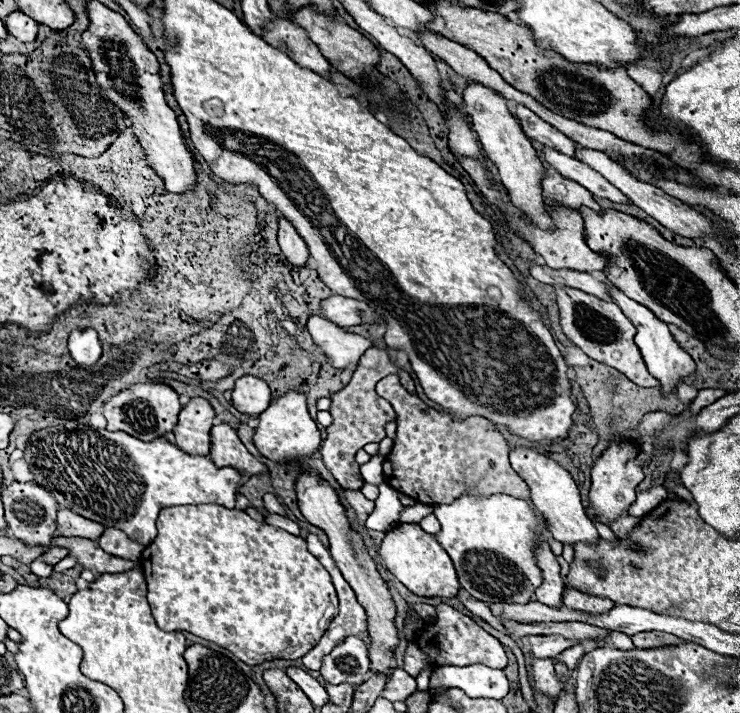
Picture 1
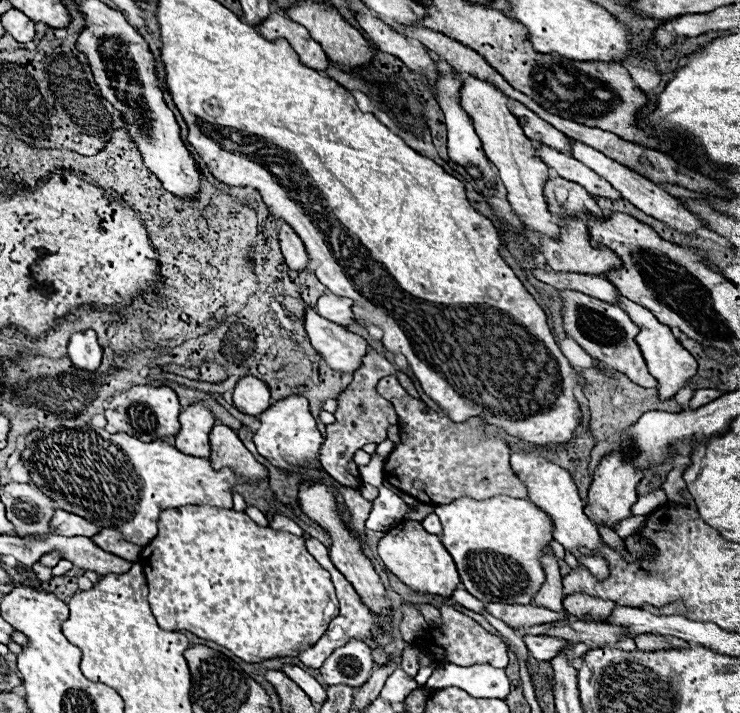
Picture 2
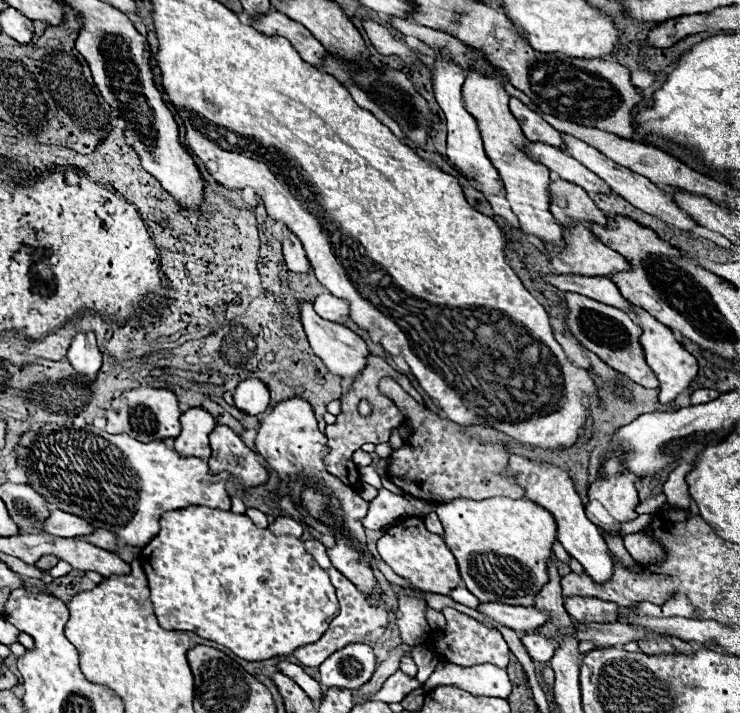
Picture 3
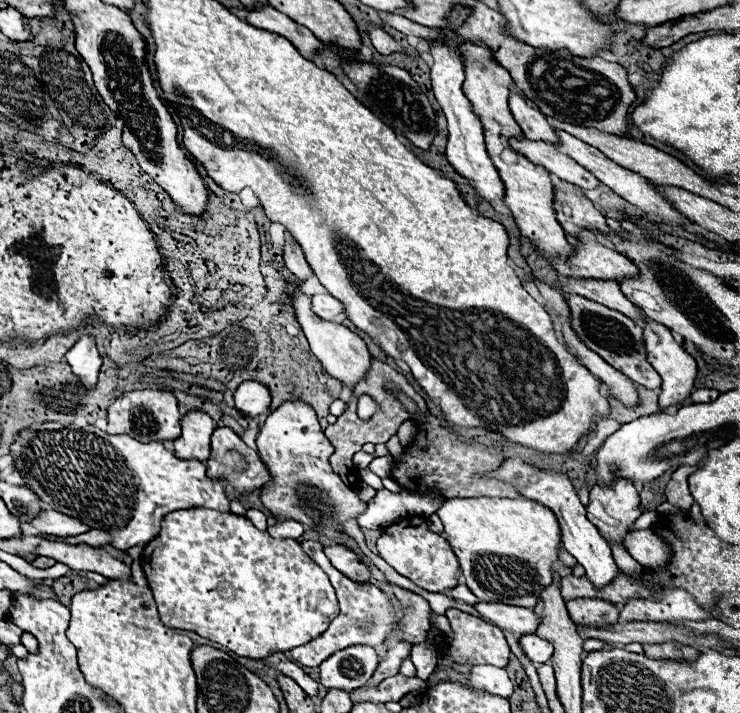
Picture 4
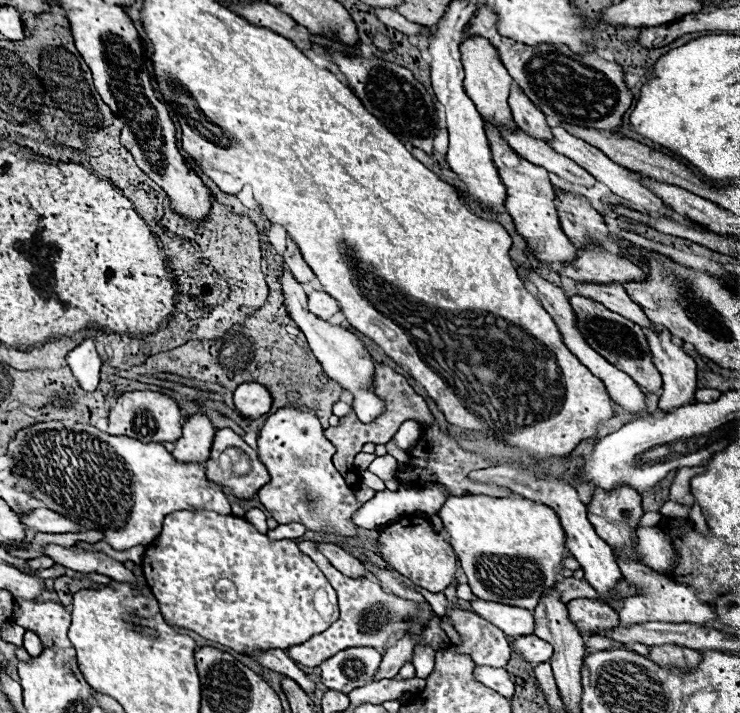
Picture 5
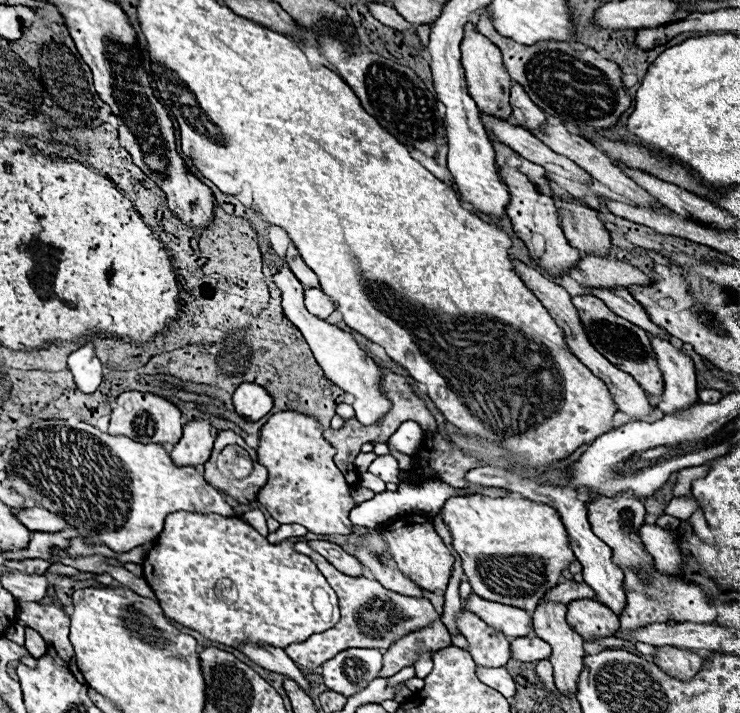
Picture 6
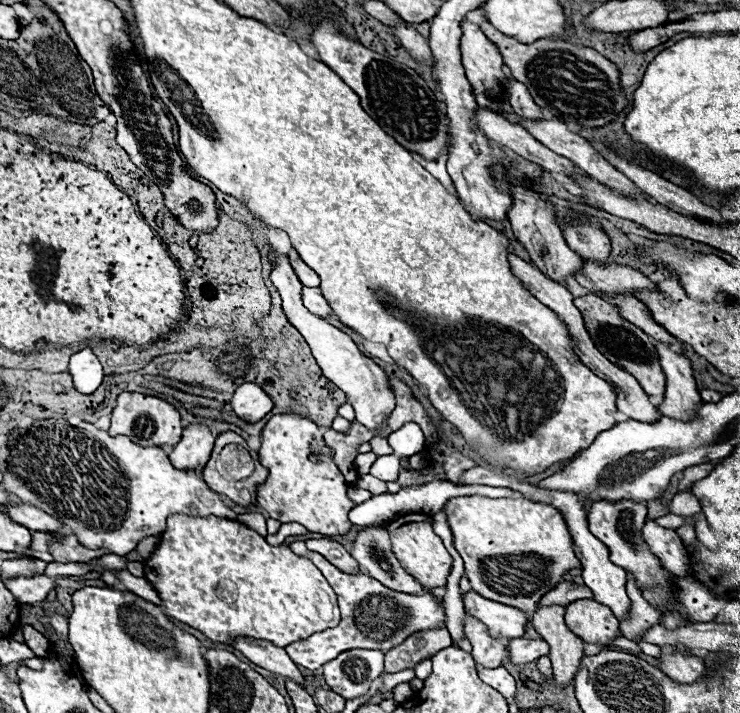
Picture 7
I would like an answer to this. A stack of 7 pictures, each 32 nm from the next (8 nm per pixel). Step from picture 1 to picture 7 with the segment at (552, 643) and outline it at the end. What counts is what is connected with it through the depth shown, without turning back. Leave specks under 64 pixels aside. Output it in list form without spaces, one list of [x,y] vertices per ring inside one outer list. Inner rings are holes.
[[[528,638],[510,640],[506,650],[508,650],[506,662],[510,660],[512,664],[528,664],[528,662],[534,662],[540,656],[546,656],[550,652],[550,648],[544,640],[528,640]]]

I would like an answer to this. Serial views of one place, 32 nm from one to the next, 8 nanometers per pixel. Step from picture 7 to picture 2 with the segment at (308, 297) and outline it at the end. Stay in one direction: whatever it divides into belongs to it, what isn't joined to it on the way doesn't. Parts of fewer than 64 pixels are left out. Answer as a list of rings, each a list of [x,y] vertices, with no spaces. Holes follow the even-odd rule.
[[[324,294],[318,298],[316,302],[316,312],[326,318],[326,320],[332,320],[336,324],[342,324],[342,326],[348,326],[354,322],[354,316],[352,316],[352,302],[346,300],[346,298],[340,298],[340,296],[334,296],[334,294]]]

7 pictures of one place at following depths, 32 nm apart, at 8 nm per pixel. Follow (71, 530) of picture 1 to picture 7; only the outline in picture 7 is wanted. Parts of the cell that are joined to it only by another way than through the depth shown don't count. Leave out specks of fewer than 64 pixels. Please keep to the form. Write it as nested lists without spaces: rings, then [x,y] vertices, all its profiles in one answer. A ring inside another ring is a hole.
[[[2,504],[6,508],[6,514],[10,520],[16,524],[26,526],[28,530],[38,530],[38,532],[58,532],[62,526],[58,526],[52,516],[46,516],[46,512],[38,512],[38,508],[28,506],[28,504]]]

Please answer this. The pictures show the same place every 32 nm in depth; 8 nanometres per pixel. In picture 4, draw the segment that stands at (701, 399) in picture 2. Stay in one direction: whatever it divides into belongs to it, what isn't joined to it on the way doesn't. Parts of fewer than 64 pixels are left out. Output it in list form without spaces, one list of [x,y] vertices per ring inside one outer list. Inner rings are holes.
[[[700,388],[700,390],[694,390],[692,392],[692,402],[712,402],[720,396],[718,390],[710,390],[710,388]]]

